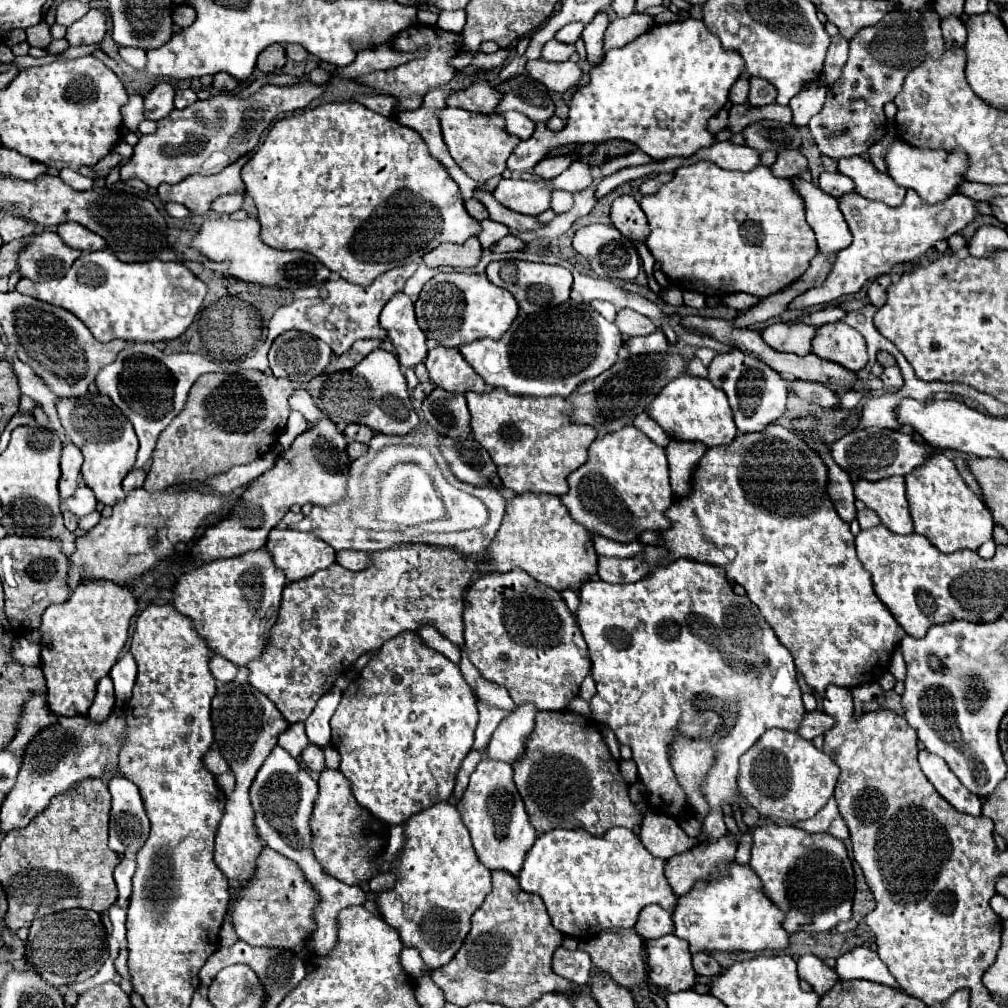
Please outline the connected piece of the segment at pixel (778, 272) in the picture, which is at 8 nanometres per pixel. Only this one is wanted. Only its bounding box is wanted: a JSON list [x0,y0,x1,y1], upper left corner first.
[640,160,818,298]

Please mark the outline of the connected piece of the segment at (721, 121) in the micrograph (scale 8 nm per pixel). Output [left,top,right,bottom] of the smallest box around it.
[708,108,730,134]

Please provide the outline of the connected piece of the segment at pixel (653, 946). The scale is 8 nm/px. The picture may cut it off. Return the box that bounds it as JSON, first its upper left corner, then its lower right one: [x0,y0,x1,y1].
[646,934,696,996]

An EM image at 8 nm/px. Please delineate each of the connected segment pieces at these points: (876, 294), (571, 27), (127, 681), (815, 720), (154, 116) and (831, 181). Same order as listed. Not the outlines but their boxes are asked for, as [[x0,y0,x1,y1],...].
[[868,274,892,308],[556,22,584,44],[110,652,136,708],[798,710,836,740],[144,82,174,120],[820,172,854,198]]

